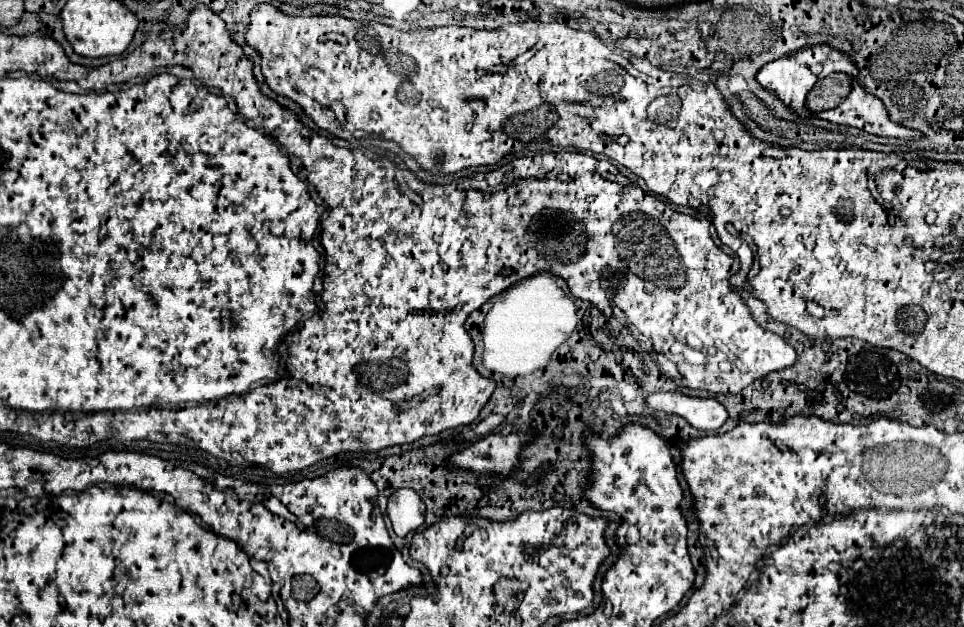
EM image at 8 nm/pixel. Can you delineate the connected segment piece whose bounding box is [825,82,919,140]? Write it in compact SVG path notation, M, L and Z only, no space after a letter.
M853 82L853 90L841 102L841 106L825 112L825 120L863 128L865 132L871 132L877 136L893 136L893 138L905 138L905 140L919 138L919 132L909 132L909 128L893 124L889 120L889 114L883 102L877 96L869 94L859 82Z

